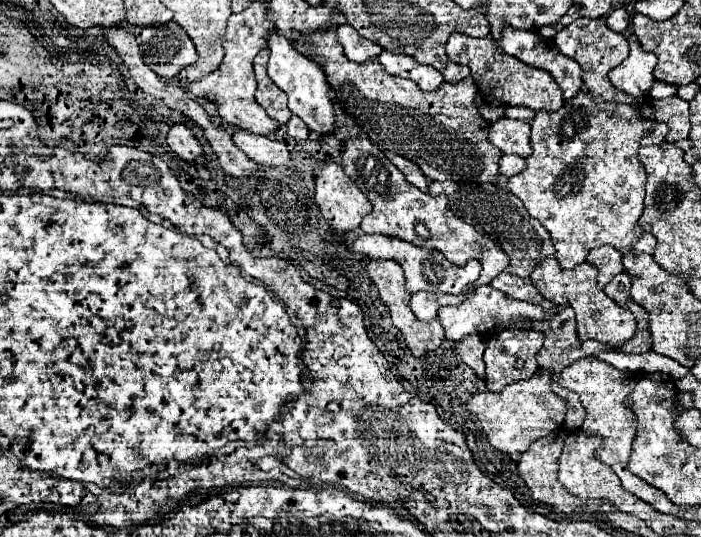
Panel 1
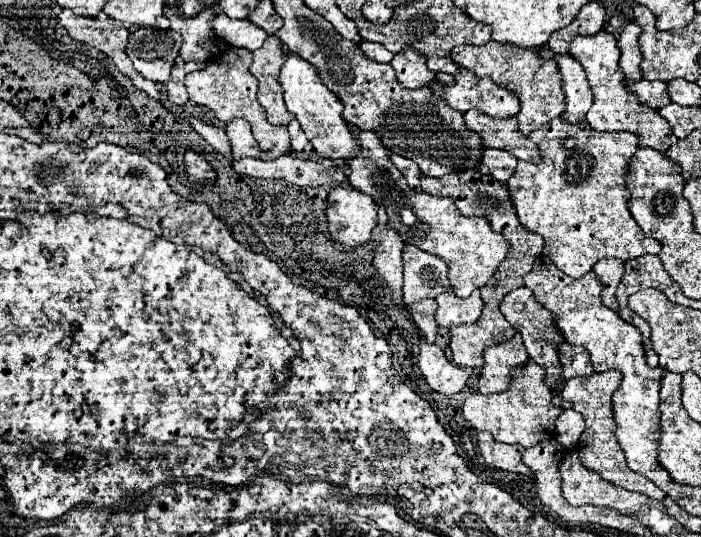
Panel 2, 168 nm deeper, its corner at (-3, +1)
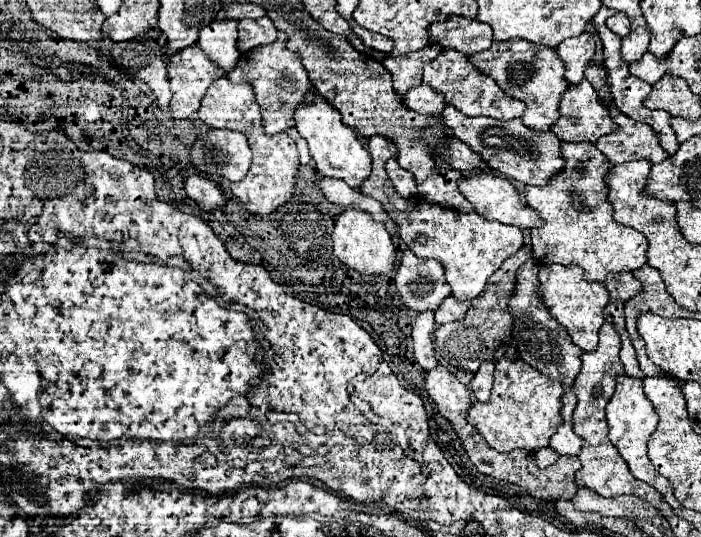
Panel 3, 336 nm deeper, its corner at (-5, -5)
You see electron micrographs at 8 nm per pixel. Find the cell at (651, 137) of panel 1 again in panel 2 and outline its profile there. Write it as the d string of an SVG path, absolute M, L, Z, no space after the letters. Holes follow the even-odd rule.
M605 30L593 34L593 36L577 36L569 44L569 54L581 62L581 66L587 72L587 80L593 90L593 106L587 112L587 120L593 126L593 130L601 132L633 132L639 136L639 146L649 146L655 150L665 152L669 146L677 142L677 136L671 132L665 118L659 116L657 110L637 102L637 96L627 90L625 78L619 70L619 56L621 50L617 46L617 38Z

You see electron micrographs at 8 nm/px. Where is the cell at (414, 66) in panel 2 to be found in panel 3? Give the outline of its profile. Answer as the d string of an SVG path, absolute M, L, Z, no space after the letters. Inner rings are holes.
M429 44L423 50L417 52L409 52L405 56L391 56L383 60L383 66L391 72L393 76L393 88L397 94L405 94L411 86L417 86L421 82L421 70L423 64L437 58L439 52L443 48L439 48L437 44Z

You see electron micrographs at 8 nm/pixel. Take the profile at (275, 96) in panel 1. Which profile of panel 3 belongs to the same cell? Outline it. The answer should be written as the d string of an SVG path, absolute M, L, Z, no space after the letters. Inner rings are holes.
M283 32L277 34L277 40L267 46L253 48L249 52L243 52L239 58L239 64L227 74L231 82L247 82L255 90L255 100L261 108L263 128L267 134L279 134L287 132L293 126L293 110L295 106L303 104L307 94L313 92L313 84L307 76L307 70L303 68L299 54L287 50L287 36Z

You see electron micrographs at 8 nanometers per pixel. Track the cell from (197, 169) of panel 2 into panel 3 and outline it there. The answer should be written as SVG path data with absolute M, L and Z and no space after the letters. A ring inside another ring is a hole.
M189 176L185 182L185 192L191 200L195 200L205 212L213 212L213 210L223 210L225 206L225 196L221 192L221 188L201 176Z

